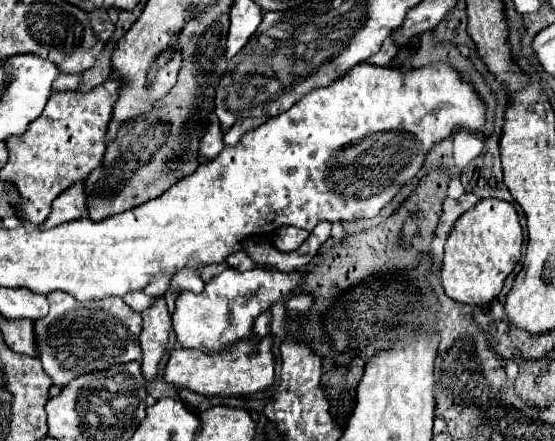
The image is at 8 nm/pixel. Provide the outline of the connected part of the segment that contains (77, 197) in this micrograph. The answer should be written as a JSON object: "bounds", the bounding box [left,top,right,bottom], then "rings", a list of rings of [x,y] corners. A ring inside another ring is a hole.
{"bounds":[40,183,86,229],"rings":[[[76,183],[52,203],[52,213],[40,225],[40,229],[50,229],[50,227],[60,225],[62,221],[72,221],[72,219],[82,219],[82,217],[86,217],[86,197],[84,197],[82,183]]]}

